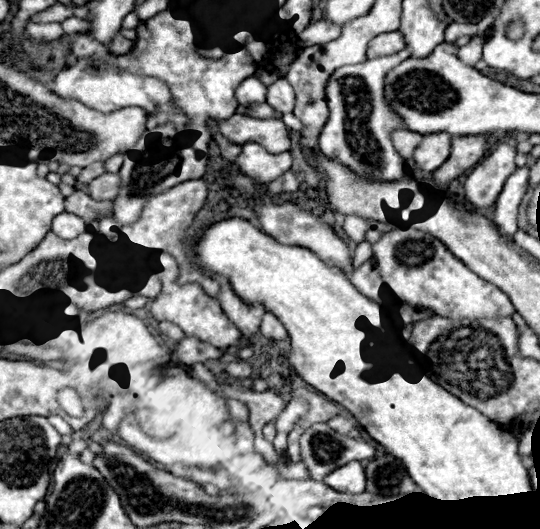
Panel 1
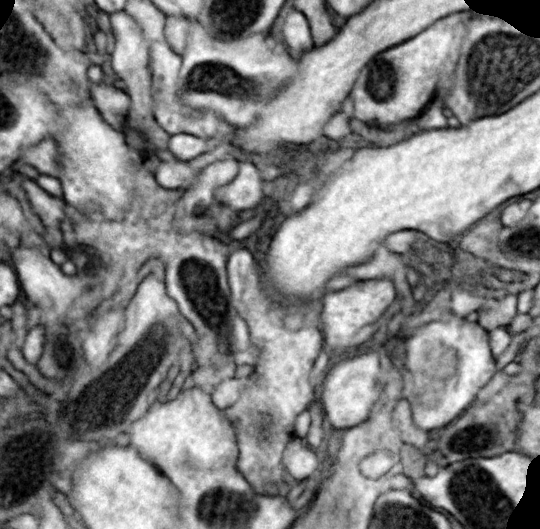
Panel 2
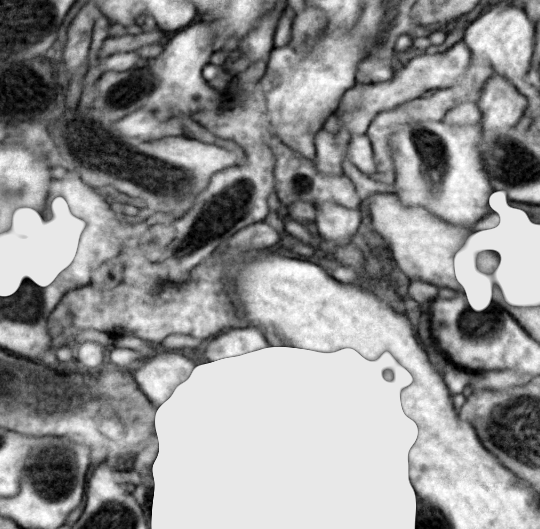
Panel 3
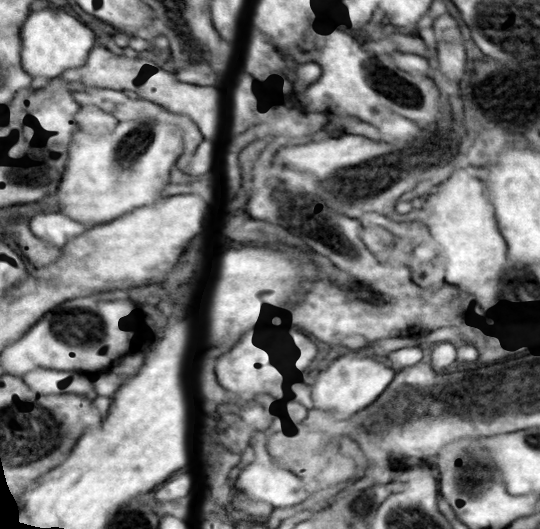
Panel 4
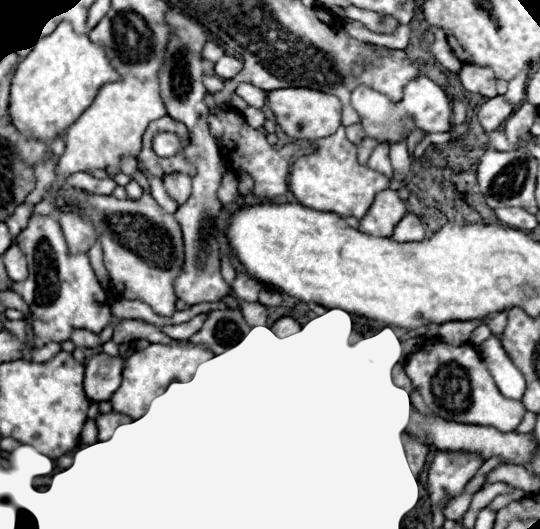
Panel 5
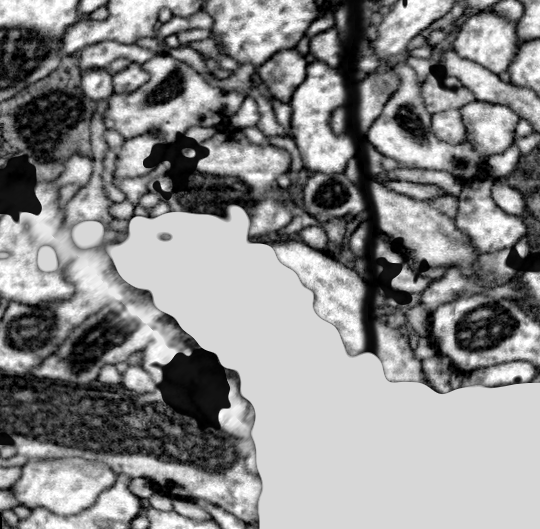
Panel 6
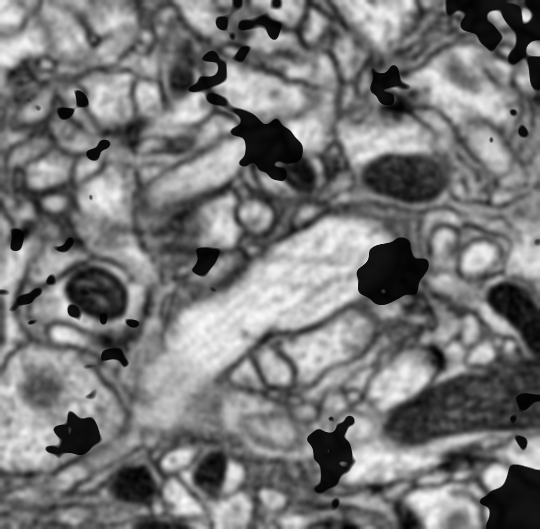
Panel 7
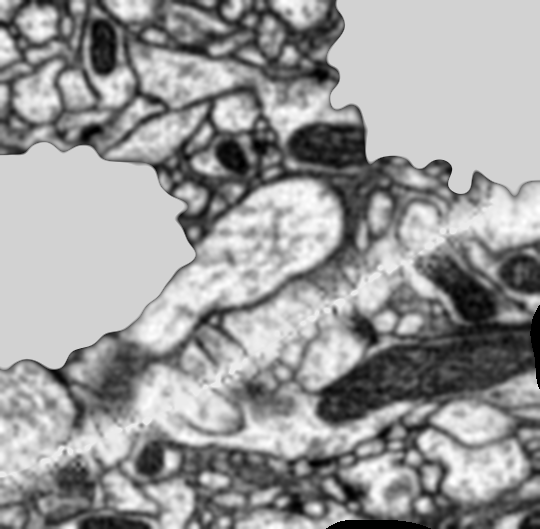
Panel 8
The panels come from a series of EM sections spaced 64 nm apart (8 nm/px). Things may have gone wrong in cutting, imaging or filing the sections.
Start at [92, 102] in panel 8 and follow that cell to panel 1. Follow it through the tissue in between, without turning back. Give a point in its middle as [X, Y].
[388, 43]

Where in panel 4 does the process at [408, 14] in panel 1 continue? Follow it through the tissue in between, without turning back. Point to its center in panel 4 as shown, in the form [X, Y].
[54, 118]

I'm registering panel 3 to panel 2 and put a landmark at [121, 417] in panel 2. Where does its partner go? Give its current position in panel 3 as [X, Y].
[81, 166]

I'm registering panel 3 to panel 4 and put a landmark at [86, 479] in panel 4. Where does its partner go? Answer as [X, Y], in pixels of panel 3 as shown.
[470, 478]

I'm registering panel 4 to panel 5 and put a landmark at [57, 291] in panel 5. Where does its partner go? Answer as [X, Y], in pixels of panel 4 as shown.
[369, 82]

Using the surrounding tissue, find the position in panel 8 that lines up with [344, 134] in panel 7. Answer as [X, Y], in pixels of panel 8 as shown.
[271, 106]

